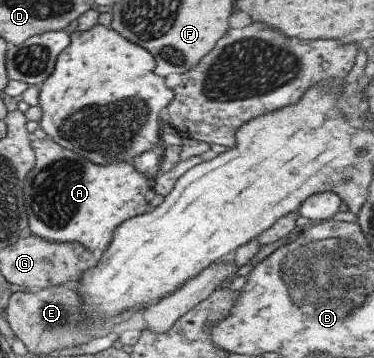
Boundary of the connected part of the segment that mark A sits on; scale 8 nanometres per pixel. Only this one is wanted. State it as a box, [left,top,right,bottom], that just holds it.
[22,139,152,254]

